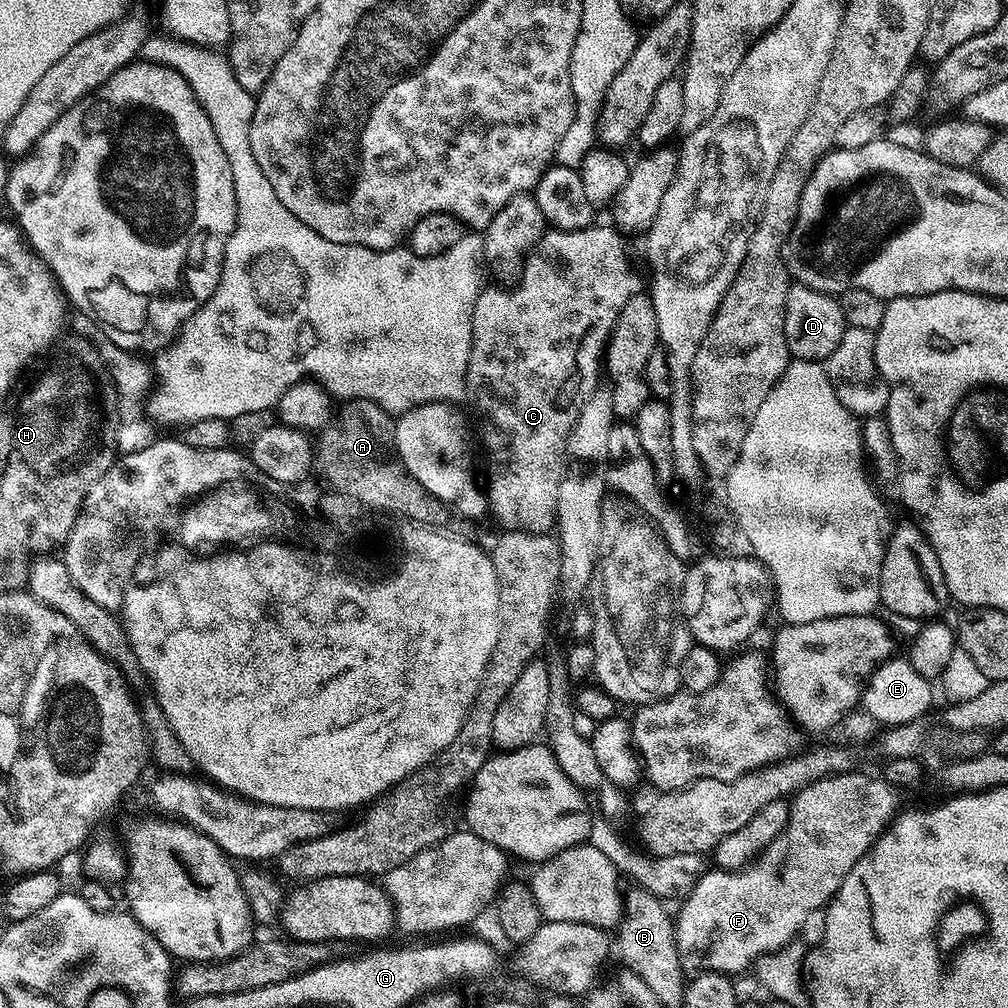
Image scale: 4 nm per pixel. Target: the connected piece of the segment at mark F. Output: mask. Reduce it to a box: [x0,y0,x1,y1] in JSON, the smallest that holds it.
[674,770,897,974]

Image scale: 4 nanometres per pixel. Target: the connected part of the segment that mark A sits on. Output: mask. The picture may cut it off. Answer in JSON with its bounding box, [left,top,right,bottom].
[314,400,434,520]

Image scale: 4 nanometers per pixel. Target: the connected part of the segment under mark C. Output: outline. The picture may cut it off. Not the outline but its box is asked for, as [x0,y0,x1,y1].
[464,222,640,532]

